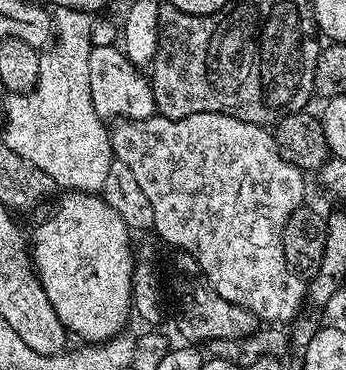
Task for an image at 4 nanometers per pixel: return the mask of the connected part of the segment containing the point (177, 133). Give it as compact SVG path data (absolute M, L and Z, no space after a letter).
M194 114L181 120L162 116L137 120L136 122L119 120L110 127L109 133L111 135L112 155L118 162L125 164L125 168L132 170L134 178L137 179L137 185L141 187L141 192L145 192L145 196L149 196L149 204L153 204L154 233L159 233L169 245L176 246L174 248L176 251L193 255L203 270L203 277L217 292L217 296L229 300L229 304L237 304L241 308L253 312L256 319L263 321L264 318L267 321L264 323L267 324L291 324L299 318L305 306L308 283L289 268L283 255L283 233L285 232L285 224L289 224L289 216L293 216L293 212L299 206L304 205L303 178L305 178L305 174L304 171L289 164L289 160L285 160L281 156L275 143L274 133L270 129L245 120L237 120L228 114Z

